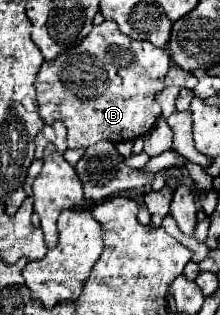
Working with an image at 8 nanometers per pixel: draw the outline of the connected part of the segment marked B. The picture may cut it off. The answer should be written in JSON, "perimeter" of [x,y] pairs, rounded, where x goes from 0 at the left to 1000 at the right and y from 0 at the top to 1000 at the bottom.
{"perimeter":[[[473,67],[464,79],[418,86],[418,98],[373,124],[364,143],[291,162],[245,194],[200,194],[173,244],[173,359],[227,390],[245,378],[282,384],[309,410],[309,473],[391,473],[464,441],[509,454],[618,441],[664,429],[727,371],[727,333],[700,321],[700,302],[745,283],[745,244],[773,219],[773,181],[755,156],[691,143],[682,130],[618,130],[545,105],[518,67]]]}

